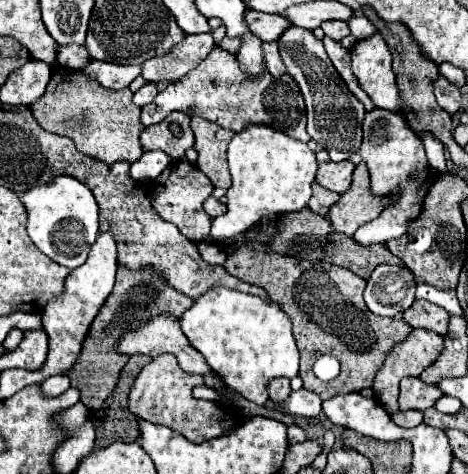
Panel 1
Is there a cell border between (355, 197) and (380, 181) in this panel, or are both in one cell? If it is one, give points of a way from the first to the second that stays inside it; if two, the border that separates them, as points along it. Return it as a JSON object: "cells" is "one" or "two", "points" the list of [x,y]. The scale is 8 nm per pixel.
{"cells":"two","points":[[363,160],[365,160],[365,163],[367,164],[370,173],[370,192],[373,192],[374,196],[390,196],[392,198]]}

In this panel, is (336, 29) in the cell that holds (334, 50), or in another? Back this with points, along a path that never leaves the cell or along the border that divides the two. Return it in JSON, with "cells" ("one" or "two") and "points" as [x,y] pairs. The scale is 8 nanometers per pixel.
{"cells":"two","points":[[325,36],[340,42]]}

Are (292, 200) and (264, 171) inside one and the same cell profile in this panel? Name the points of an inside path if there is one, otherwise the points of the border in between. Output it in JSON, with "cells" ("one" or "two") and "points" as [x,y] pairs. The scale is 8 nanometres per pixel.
{"cells":"one","points":[[272,192]]}

